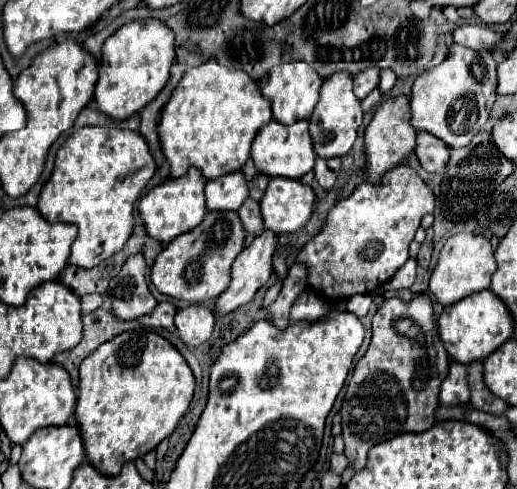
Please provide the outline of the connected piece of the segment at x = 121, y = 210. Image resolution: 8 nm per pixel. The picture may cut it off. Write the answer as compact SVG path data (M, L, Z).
M82 127L64 141L64 145L56 153L54 171L48 183L42 187L36 209L48 223L74 223L78 227L78 237L70 249L72 265L80 269L92 269L122 249L134 225L132 219L134 203L140 191L152 179L154 171L156 163L148 151L148 145L144 137L136 131L116 129L116 127Z

